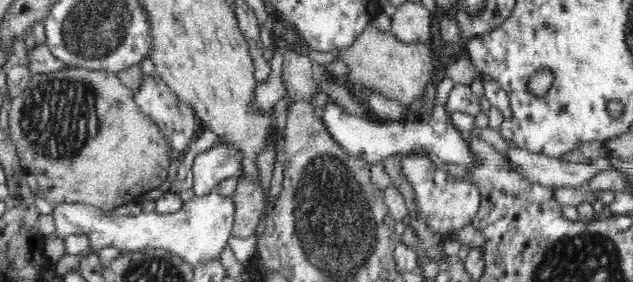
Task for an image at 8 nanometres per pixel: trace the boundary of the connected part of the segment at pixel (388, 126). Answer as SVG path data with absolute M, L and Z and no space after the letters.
M441 77L437 81L433 112L424 121L388 122L385 119L370 121L357 115L350 115L331 100L329 100L326 109L322 111L320 121L324 122L324 129L328 130L328 133L344 151L353 156L360 155L369 165L382 163L385 161L384 157L401 153L402 155L425 154L448 164L472 167L472 163L476 163L476 156L472 155L468 140L462 137L462 134L454 127L450 120L450 113L445 108L450 90L454 86L454 81L450 78Z

